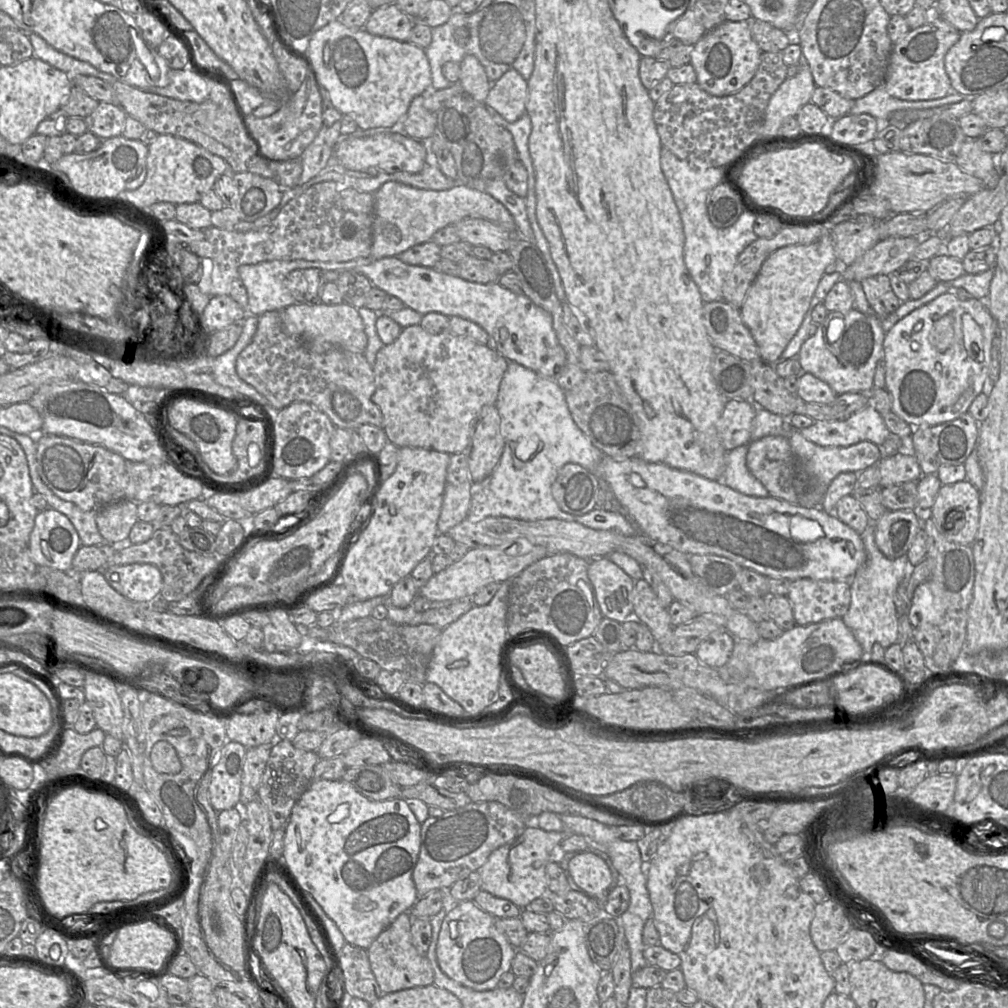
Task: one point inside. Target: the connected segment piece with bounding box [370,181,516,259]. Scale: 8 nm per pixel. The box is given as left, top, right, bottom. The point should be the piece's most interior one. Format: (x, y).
(404, 216)

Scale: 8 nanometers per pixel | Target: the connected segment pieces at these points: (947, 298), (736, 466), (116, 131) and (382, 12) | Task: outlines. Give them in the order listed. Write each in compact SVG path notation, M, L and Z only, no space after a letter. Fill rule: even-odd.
M952 292L941 294L899 320L885 333L883 341L885 389L891 395L893 412L913 427L938 425L968 413L973 400L982 393L988 376L995 335L996 323L985 300L960 300ZM965 313L972 316L982 331L984 359L981 363L973 360L964 346L962 316ZM944 315L953 317L954 338L946 351L939 352L931 345L929 334L933 322ZM918 322L922 322L922 328L915 331Z
M748 445L727 452L722 482L729 488L748 496L768 497L768 490L751 474L746 465L747 452Z
M99 102L98 107L84 118L87 130L101 140L122 134L127 114L118 104Z
M395 3L374 9L364 29L375 36L409 42L414 20L402 12Z

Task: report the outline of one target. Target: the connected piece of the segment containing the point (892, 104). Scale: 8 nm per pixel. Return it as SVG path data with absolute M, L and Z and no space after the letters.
M882 84L864 97L855 100L849 114L868 114L876 118L880 123L884 123L888 121L891 114L899 110L924 110L953 103L945 103L945 97L922 101L900 100L891 97L887 93L884 84Z

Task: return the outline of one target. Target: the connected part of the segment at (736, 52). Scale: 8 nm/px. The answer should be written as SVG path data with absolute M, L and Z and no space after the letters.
M726 20L694 44L690 64L697 75L696 83L708 94L723 97L736 93L750 82L760 65L761 55L748 21Z

